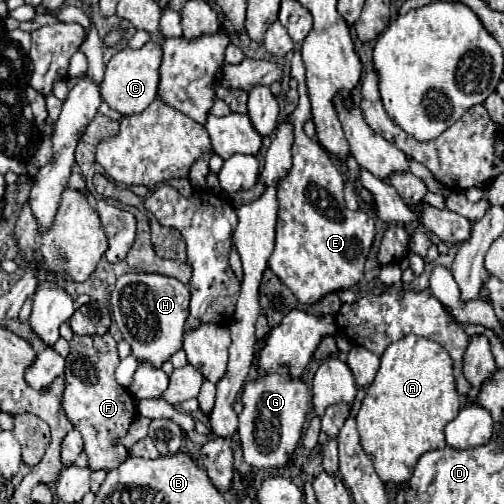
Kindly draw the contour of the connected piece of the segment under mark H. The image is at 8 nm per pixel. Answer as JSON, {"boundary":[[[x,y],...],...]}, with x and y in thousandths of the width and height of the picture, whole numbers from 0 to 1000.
{"boundary":[[[258,540],[230,556],[222,579],[222,627],[246,667],[262,687],[262,702],[274,714],[294,714],[317,730],[337,706],[361,690],[361,667],[369,659],[377,603],[377,571],[349,552],[325,544]]]}

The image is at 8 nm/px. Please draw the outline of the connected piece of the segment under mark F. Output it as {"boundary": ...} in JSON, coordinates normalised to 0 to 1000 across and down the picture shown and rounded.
{"boundary":[[[218,663],[143,667],[139,702],[131,706],[127,730],[131,770],[123,782],[123,813],[131,829],[143,837],[143,845],[163,861],[167,897],[175,905],[175,925],[183,933],[214,937],[238,925],[254,905],[254,893],[242,881],[234,881],[234,873],[254,857],[254,845],[266,833],[270,794],[226,750],[234,718],[238,718],[234,690]]]}

